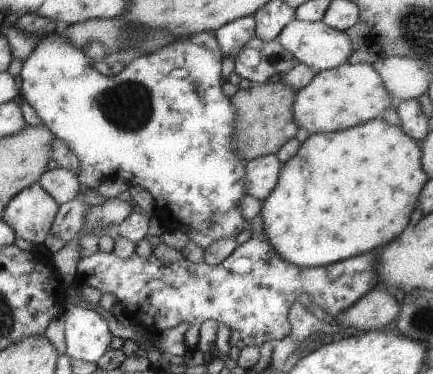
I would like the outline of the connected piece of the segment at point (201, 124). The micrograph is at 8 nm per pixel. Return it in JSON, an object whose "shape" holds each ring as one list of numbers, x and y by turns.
{"shape":[[204,31,187,38,179,37,170,45,158,49,155,53,144,54,142,57,132,60,116,76,99,74,89,64,89,61,90,58,85,56,85,52,81,48,75,47,63,35,54,33,44,39,41,38,34,53,24,61,21,72,21,98,37,110,37,113,44,121,44,125,55,134,55,137,64,141,79,156,81,162,80,171,77,173,79,181,88,188,97,188,99,186,98,180,102,174,107,180,122,178,128,181,131,186,140,185,147,189,155,199,154,213,161,222,162,227,171,231,178,230,186,233,188,238,197,243,203,250,218,241,219,238,237,237,237,232,243,226,243,218,239,214,237,200,241,196,247,195,248,190,245,178,246,162,234,154,234,126,237,124,237,116,235,116,230,98,225,98,223,92,221,92,221,82,223,82,221,80,221,48,219,47,216,32]]}

